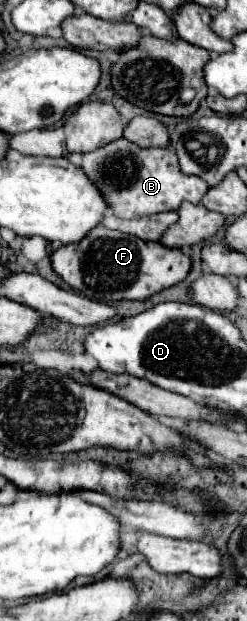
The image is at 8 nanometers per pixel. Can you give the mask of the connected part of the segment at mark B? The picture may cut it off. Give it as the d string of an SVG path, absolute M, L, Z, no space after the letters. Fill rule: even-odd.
M126 138L84 154L82 170L100 188L110 210L118 218L142 218L166 210L178 210L182 202L200 204L202 196L210 190L202 178L182 174L172 148L140 148Z

